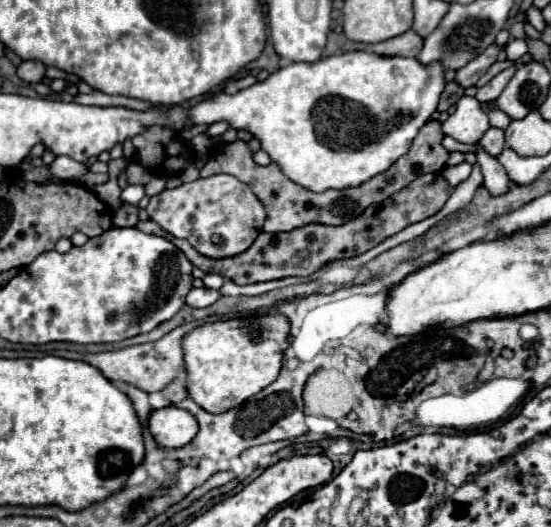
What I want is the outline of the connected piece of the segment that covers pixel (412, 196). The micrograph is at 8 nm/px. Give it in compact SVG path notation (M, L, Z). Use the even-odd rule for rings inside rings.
M424 174L416 178L410 186L392 194L388 200L380 204L372 204L356 220L350 220L342 226L308 224L292 232L280 232L280 234L260 232L256 242L244 254L222 258L222 260L214 260L214 258L206 258L198 254L186 240L170 238L170 234L162 232L158 224L156 224L156 234L168 238L174 246L178 246L186 254L186 258L204 274L220 274L220 276L230 278L236 284L256 284L256 282L268 282L268 280L278 280L286 276L310 276L322 266L326 266L328 262L360 256L368 252L370 248L378 246L380 242L384 242L384 238L390 238L392 234L404 230L406 226L436 214L446 204L450 194L452 194L452 186L440 174Z

